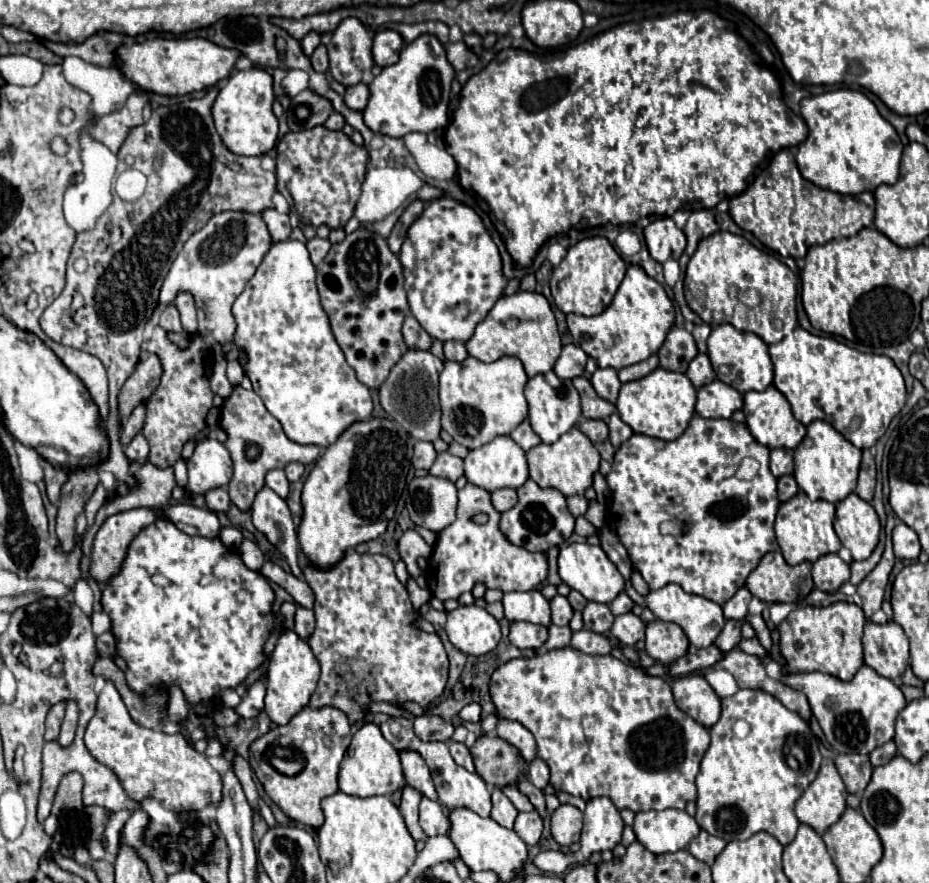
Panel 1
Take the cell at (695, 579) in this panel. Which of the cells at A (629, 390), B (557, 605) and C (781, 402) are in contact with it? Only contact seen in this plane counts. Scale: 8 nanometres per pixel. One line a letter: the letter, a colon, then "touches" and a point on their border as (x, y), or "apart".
A: touches (666, 439)
B: apart
C: touches (754, 437)

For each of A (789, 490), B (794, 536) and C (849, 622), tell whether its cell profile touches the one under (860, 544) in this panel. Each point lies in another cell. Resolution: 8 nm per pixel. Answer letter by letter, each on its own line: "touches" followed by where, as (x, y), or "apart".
A: apart
B: touches (834, 528)
C: apart

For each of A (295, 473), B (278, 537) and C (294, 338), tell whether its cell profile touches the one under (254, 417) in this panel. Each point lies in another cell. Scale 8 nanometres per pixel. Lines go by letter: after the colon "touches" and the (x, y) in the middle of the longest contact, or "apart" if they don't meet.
A: touches (293, 461)
B: touches (254, 497)
C: touches (280, 423)

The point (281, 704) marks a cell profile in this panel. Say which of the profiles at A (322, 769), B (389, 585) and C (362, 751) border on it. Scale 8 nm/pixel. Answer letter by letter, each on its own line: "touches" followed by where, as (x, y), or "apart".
A: touches (291, 717)
B: touches (319, 670)
C: apart

